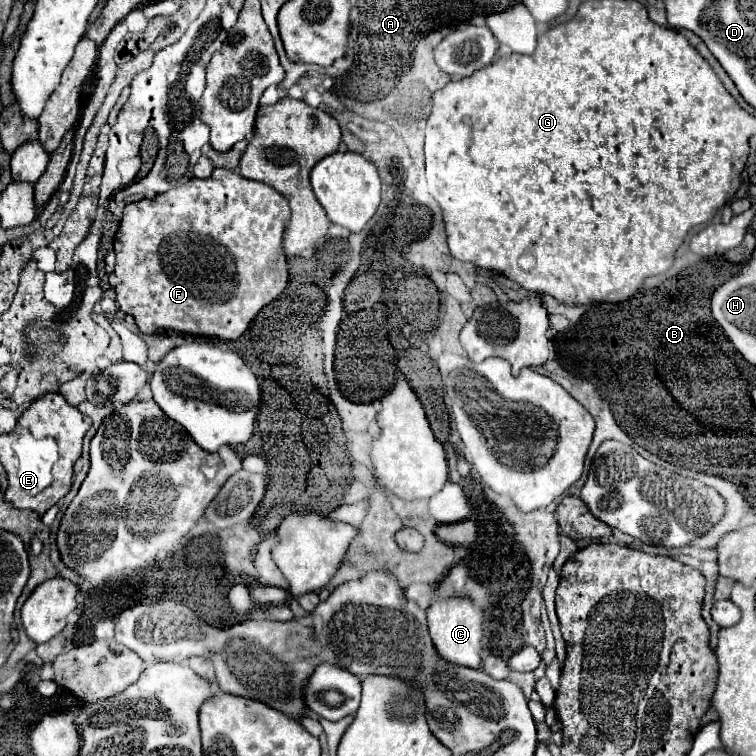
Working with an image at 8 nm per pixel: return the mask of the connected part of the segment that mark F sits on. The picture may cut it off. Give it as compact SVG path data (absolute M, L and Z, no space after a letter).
M216 168L210 178L190 178L178 188L172 188L168 192L156 194L154 198L146 198L140 202L132 202L124 208L124 216L120 220L120 228L114 238L114 252L116 252L116 278L120 284L116 286L116 302L122 312L134 316L138 328L142 334L156 334L158 330L176 330L184 334L194 334L194 336L214 336L222 340L238 340L246 330L252 318L270 302L274 302L288 284L288 264L286 264L286 254L282 250L282 238L284 230L290 222L290 206L288 200L276 192L272 186L264 182L254 182L244 178L242 174L234 170L224 170Z

